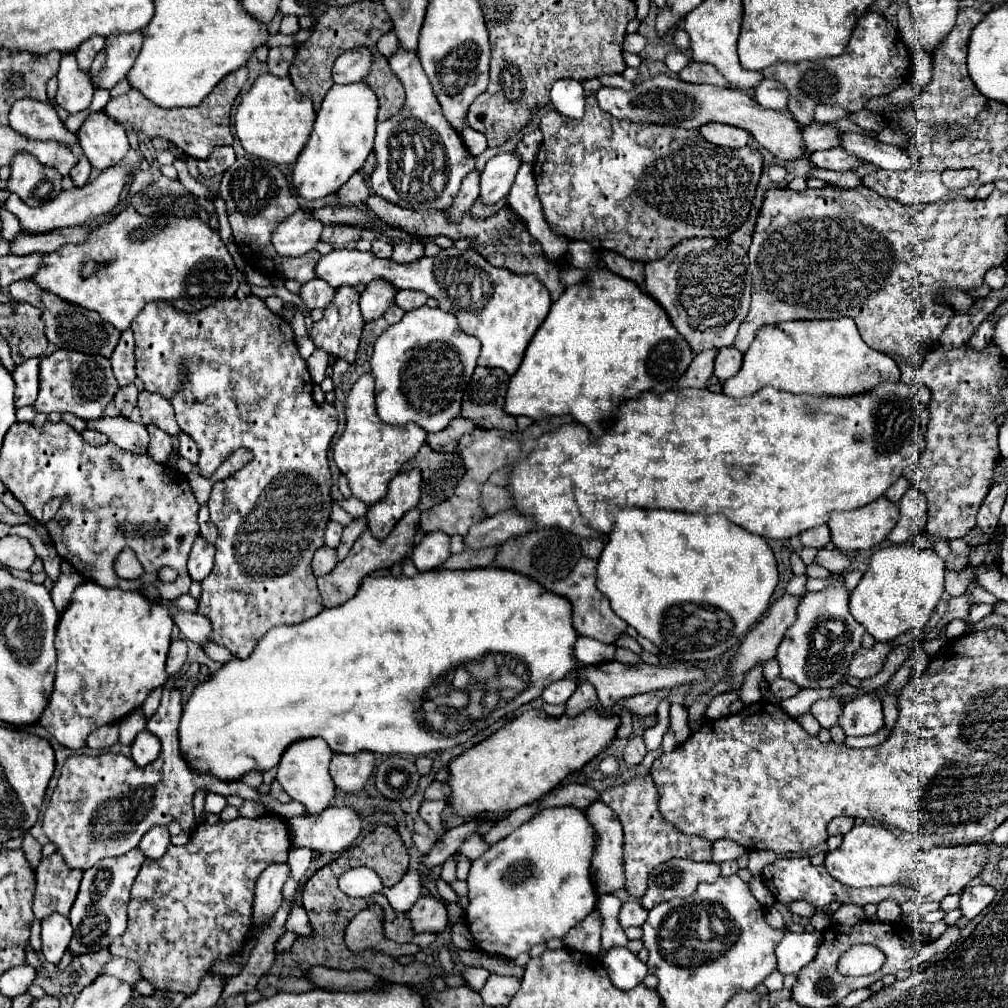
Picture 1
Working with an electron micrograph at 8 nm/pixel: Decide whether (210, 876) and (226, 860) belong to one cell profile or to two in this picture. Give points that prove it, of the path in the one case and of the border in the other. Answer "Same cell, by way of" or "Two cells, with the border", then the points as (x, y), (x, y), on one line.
Same cell, by way of (215, 881)

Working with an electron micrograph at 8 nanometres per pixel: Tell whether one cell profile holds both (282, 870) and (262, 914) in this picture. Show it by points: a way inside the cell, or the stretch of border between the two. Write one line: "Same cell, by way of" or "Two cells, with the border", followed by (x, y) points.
Same cell, by way of (263, 905)

